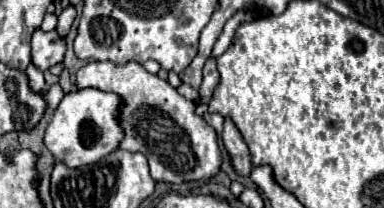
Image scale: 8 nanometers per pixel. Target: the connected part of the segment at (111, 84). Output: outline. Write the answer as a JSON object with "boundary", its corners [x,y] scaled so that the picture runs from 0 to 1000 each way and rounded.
{"boundary":[[[289,293],[227,303],[201,351],[201,418],[247,418],[320,466],[315,553],[326,659],[315,716],[367,726],[388,764],[404,870],[466,889],[482,870],[555,861],[570,832],[581,774],[560,620],[508,543],[508,495],[471,466],[440,389],[378,341],[367,303],[326,303],[320,322]]]}

